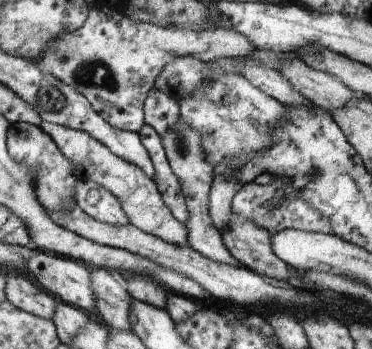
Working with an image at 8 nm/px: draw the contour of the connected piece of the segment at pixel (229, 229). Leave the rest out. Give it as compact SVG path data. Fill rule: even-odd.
M231 206L230 213L228 214L226 225L220 231L222 232L222 238L229 252L245 268L277 280L287 280L290 278L289 265L275 254L274 248L272 247L272 238L277 233L261 226L255 219L244 215L233 206Z

